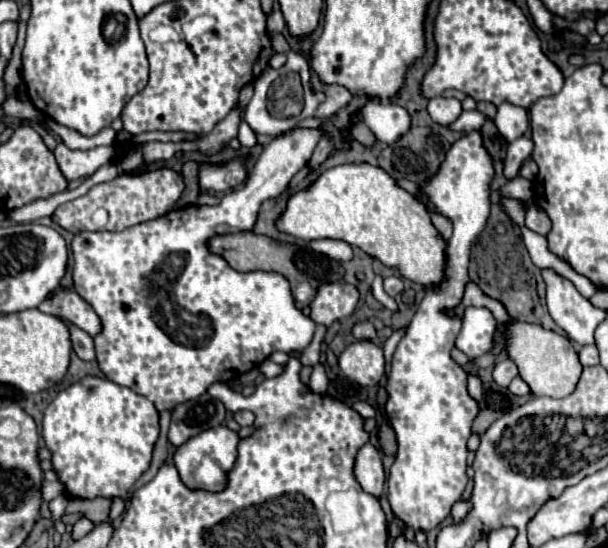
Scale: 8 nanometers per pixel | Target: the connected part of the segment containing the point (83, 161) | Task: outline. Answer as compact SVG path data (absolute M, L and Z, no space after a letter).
M59 142L53 154L57 158L61 172L71 182L71 180L77 180L83 176L91 176L99 166L103 166L107 162L119 160L123 152L115 144L113 146L99 146L99 148L81 152L81 150L71 150L63 142Z

